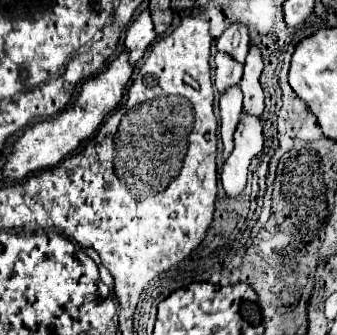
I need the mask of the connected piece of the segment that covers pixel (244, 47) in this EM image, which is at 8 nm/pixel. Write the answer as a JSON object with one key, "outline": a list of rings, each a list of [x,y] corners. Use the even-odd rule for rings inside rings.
{"outline":[[[230,25],[222,37],[216,43],[218,51],[230,55],[232,59],[236,59],[238,63],[244,63],[248,49],[250,49],[250,41],[248,41],[248,29],[244,29],[244,25]]]}

